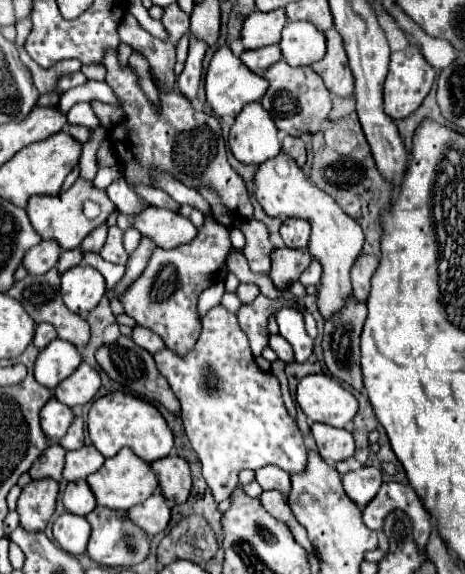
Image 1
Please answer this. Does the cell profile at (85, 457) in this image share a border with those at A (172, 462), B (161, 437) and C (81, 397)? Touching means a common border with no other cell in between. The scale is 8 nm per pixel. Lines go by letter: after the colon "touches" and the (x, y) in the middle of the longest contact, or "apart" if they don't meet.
A: apart
B: touches (98, 450)
C: apart

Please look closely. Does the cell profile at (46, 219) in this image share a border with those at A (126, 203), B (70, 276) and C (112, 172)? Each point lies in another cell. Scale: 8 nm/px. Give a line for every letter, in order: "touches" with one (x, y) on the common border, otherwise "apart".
A: touches (109, 198)
B: apart
C: touches (95, 187)

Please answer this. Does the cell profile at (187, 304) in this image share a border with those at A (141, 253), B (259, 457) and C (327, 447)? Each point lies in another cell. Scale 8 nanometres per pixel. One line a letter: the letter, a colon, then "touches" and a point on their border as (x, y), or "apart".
A: touches (139, 275)
B: touches (191, 347)
C: apart

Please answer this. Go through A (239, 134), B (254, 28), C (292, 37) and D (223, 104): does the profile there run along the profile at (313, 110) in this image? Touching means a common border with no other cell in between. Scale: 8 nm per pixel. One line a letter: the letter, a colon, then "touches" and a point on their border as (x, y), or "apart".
A: touches (269, 115)
B: touches (262, 46)
C: touches (285, 59)
D: touches (257, 74)

